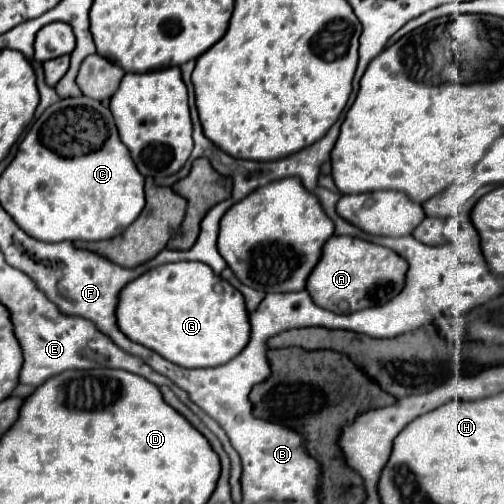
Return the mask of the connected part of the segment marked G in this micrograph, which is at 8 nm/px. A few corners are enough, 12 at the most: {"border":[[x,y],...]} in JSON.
{"border":[[200,262],[162,264],[120,292],[134,342],[182,368],[248,344],[240,290]]}

